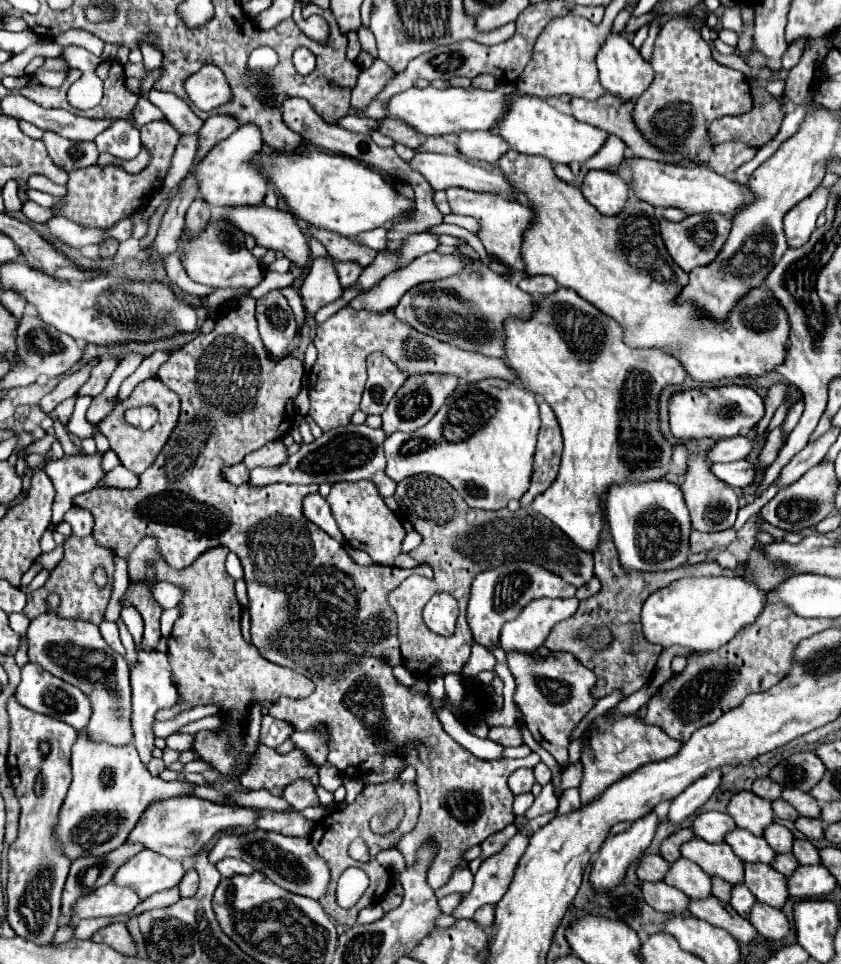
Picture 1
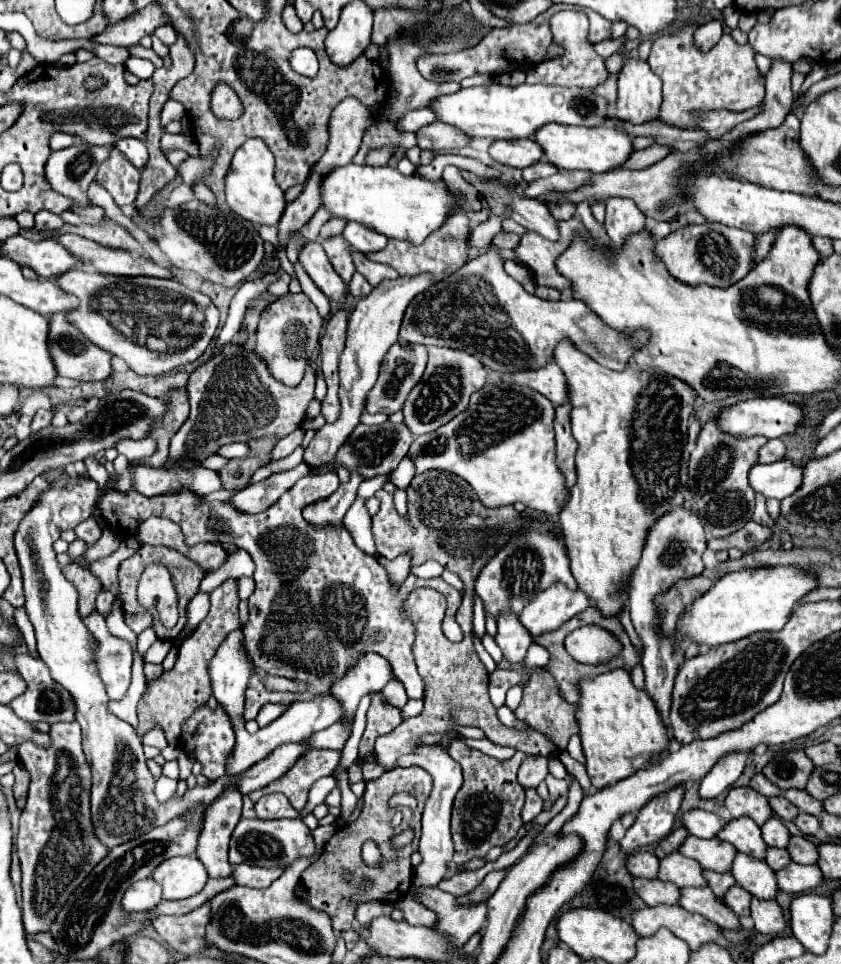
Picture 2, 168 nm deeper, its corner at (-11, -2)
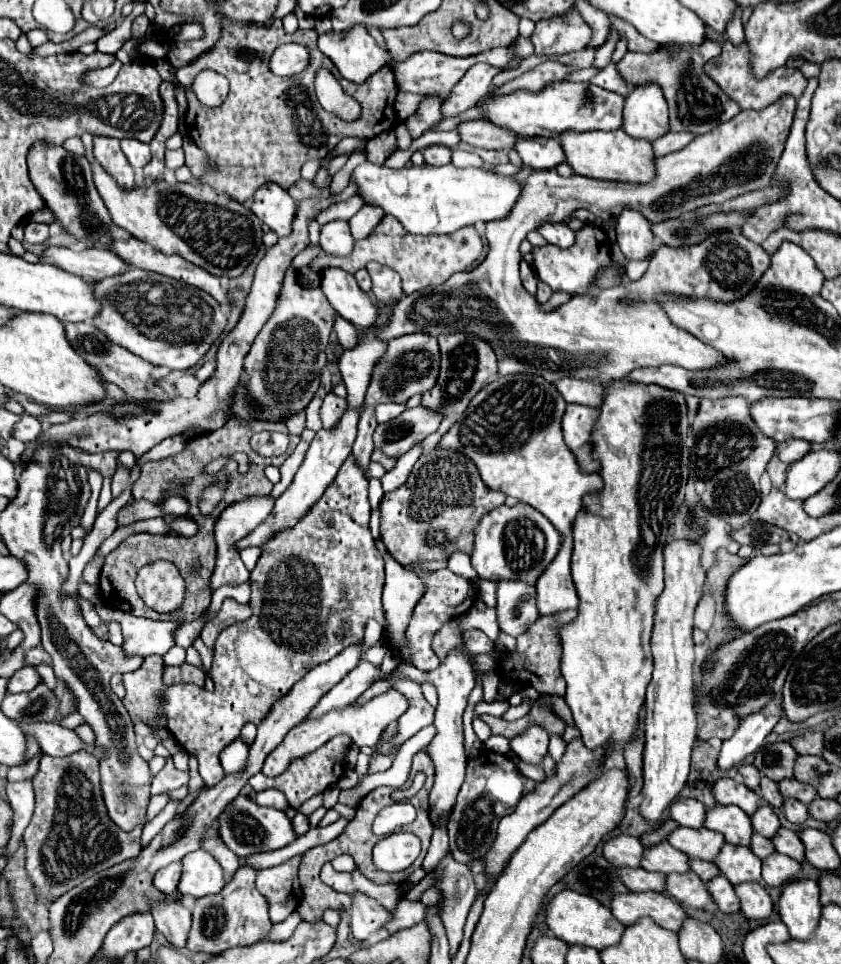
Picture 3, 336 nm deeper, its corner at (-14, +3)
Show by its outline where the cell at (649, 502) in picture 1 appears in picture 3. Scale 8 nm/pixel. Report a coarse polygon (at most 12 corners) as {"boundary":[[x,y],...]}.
{"boundary":[[670,541],[646,693],[642,815],[682,791],[696,741],[700,545]]}

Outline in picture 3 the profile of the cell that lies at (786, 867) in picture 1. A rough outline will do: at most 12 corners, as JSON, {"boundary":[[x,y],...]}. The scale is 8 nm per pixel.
{"boundary":[[752,833],[750,851],[764,859],[774,853],[770,839]]}

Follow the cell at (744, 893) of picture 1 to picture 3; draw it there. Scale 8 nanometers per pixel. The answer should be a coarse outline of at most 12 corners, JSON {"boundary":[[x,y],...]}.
{"boundary":[[718,875],[706,883],[722,913],[740,909],[732,883]]}

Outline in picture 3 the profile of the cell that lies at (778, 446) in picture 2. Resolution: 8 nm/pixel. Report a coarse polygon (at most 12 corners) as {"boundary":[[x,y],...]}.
{"boundary":[[808,441],[782,443],[780,459],[788,465],[812,451]]}

